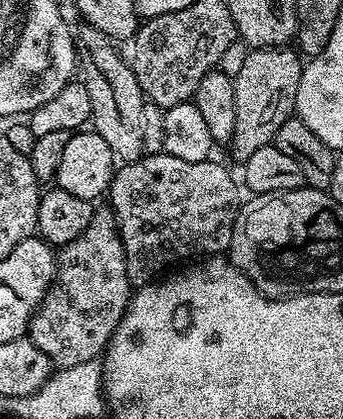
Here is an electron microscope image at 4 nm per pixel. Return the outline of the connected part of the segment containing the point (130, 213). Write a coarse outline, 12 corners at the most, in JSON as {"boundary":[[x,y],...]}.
{"boundary":[[144,153],[109,209],[132,287],[230,251],[240,187]]}

